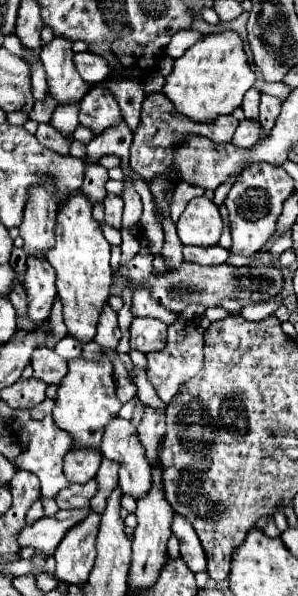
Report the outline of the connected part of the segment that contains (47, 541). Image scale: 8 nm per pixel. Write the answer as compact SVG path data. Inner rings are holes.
M87 508L83 510L59 510L55 516L43 516L33 526L25 526L19 534L19 546L31 547L43 553L53 553L63 540L65 532L81 522L87 516Z

